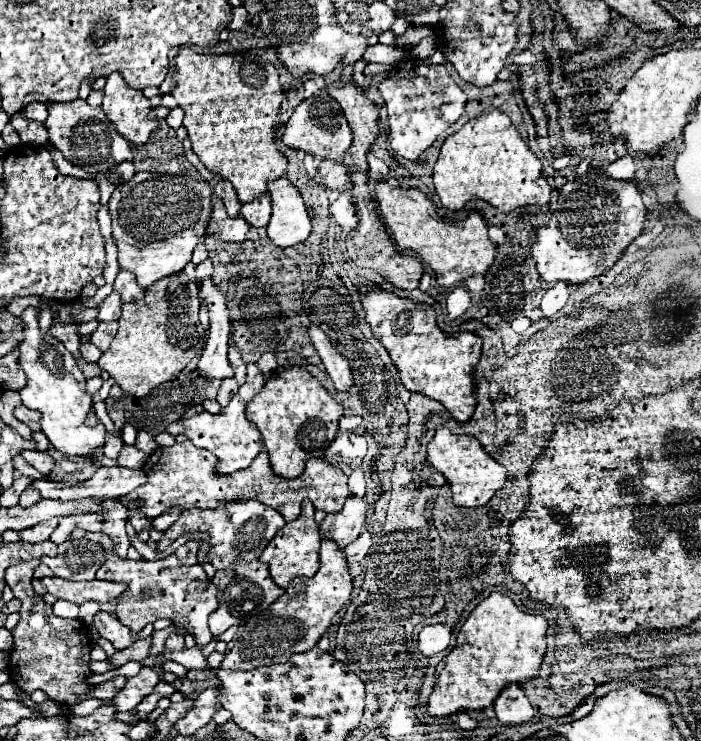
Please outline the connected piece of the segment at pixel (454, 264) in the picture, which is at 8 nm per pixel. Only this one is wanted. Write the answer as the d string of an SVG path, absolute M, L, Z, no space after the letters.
M376 183L376 199L396 245L422 257L422 261L434 271L440 287L450 289L472 275L486 275L494 263L496 245L490 241L488 227L480 213L470 211L464 221L444 219L420 189L402 189L392 187L390 183Z

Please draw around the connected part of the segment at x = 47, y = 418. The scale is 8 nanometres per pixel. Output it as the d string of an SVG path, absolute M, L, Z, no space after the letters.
M26 309L20 317L24 323L24 341L20 349L20 365L28 377L26 387L20 391L22 403L29 409L42 413L40 429L50 439L52 447L66 457L90 457L104 445L106 427L98 421L96 427L86 425L86 417L92 409L92 397L86 393L86 377L80 371L72 353L50 333L42 333L38 327L38 311Z

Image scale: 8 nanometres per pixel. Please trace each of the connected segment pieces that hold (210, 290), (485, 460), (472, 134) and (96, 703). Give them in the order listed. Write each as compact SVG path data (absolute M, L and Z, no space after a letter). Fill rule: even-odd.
M210 277L198 279L200 283L200 303L206 303L210 315L210 331L198 363L198 373L208 379L234 377L234 370L228 360L230 338L230 315L226 307L224 293L212 283Z
M438 427L428 445L428 463L446 477L452 489L452 503L458 507L484 507L506 483L506 469L494 461L474 437L454 435L446 427Z
M488 107L444 141L432 179L442 205L450 211L460 211L468 201L482 199L498 211L510 213L520 207L550 203L550 185L540 169L540 161L514 129L510 117L496 107Z
M89 698L83 700L79 704L75 704L69 707L69 712L78 716L86 716L93 713L98 707L102 705L103 701L96 698Z

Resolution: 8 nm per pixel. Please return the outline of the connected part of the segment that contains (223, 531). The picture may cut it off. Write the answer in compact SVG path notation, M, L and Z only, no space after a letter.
M232 501L226 503L224 507L220 505L218 509L186 509L180 513L178 521L164 531L162 539L156 543L156 553L162 553L170 543L174 543L180 535L188 535L188 533L206 533L210 537L208 545L208 555L206 555L206 563L212 563L216 571L226 571L228 565L236 563L236 561L254 561L262 555L264 547L268 541L274 539L274 535L286 525L284 517L274 511L272 507L264 507L262 503L256 501Z

